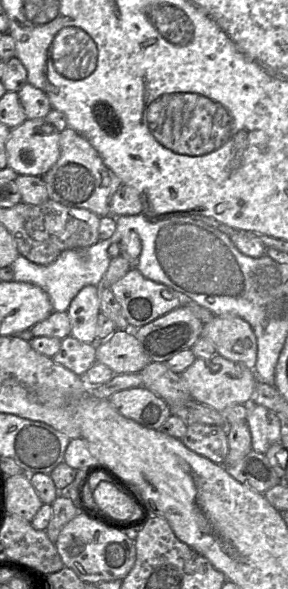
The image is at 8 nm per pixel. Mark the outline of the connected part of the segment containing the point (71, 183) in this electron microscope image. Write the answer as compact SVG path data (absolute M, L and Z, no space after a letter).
M69 126L60 132L59 159L41 178L48 189L49 199L68 207L87 209L99 217L110 215L111 197L122 184L121 180L104 164L103 159L88 140Z

